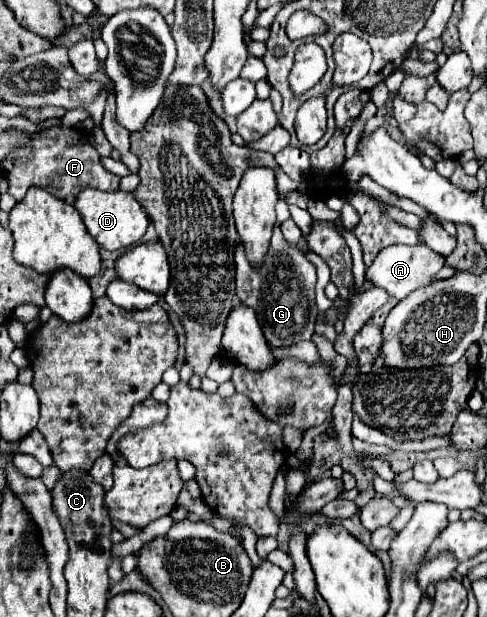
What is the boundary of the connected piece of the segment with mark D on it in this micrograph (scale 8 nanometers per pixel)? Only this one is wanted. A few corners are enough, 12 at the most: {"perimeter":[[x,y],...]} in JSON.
{"perimeter":[[84,188],[74,202],[106,250],[140,242],[150,220],[132,194]]}

